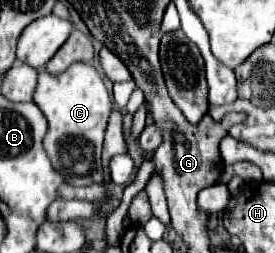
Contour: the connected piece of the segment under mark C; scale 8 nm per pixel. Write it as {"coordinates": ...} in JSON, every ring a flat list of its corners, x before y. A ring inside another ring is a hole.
{"coordinates":[[78,62,58,76,38,70,34,102,46,114,48,120,44,150,52,160,54,170,72,186,102,184,102,136,108,124,108,116,112,112,112,100,94,66]]}

